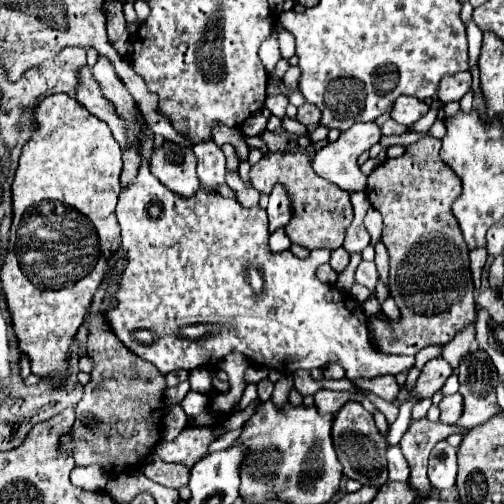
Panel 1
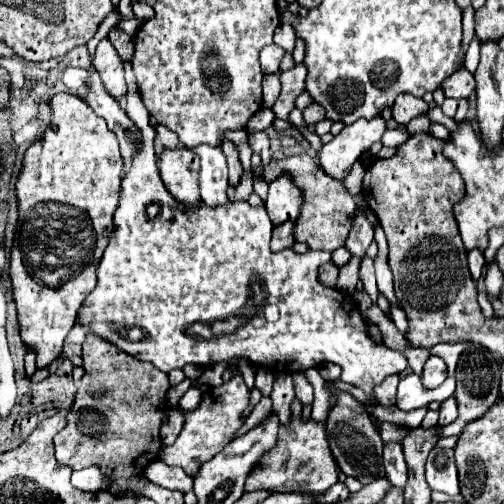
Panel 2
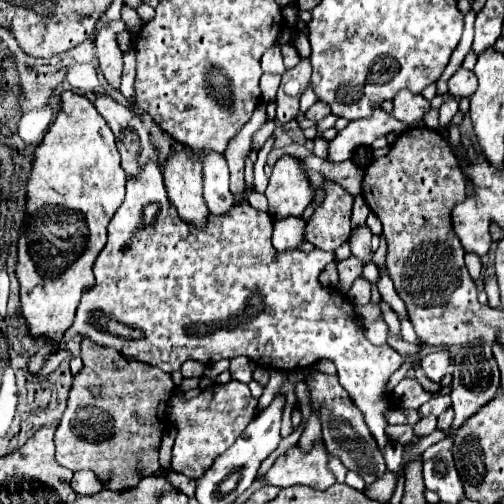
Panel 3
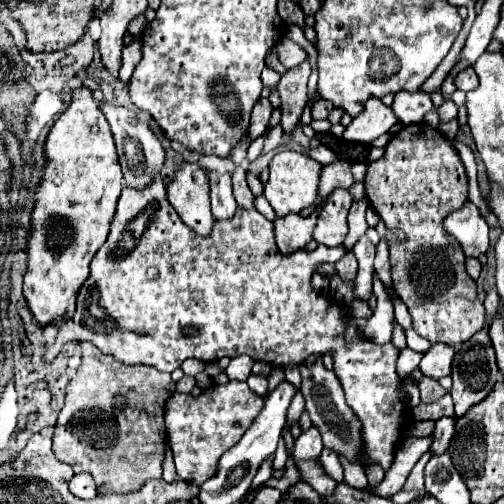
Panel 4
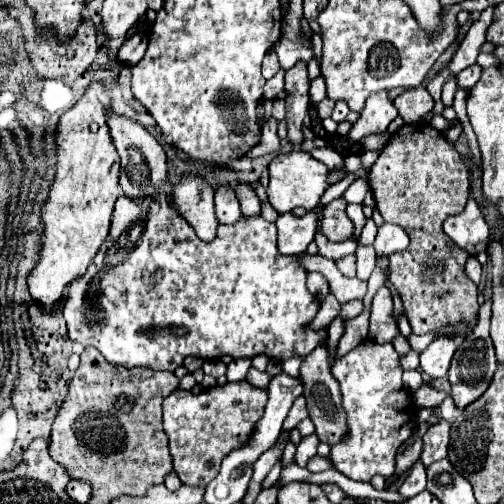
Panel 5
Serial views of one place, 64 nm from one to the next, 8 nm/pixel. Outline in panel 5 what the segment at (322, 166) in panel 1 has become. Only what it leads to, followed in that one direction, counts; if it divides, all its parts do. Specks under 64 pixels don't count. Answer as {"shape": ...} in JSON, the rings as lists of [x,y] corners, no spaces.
{"shape":[[[388,92],[370,94],[364,110],[360,112],[358,120],[352,124],[348,138],[350,140],[362,140],[370,134],[384,132],[396,116],[398,116],[398,112],[396,112],[394,104],[388,100]]]}

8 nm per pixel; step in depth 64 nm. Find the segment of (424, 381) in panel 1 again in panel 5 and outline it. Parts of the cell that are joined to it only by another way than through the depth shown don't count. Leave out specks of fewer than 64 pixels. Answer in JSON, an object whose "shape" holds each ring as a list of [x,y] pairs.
{"shape":[[[448,336],[436,338],[436,340],[420,354],[420,370],[422,370],[424,374],[428,374],[432,380],[446,376],[454,352],[456,352],[456,342],[454,342],[454,338],[448,338]]]}

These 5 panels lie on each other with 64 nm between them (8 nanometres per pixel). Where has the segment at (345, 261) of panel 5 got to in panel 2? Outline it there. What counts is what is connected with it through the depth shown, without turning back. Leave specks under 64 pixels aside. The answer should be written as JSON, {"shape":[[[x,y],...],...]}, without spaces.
{"shape":[[[352,256],[350,262],[340,268],[340,276],[338,276],[336,288],[342,290],[342,292],[352,294],[356,290],[356,284],[358,284],[358,268],[360,268],[360,258]]]}

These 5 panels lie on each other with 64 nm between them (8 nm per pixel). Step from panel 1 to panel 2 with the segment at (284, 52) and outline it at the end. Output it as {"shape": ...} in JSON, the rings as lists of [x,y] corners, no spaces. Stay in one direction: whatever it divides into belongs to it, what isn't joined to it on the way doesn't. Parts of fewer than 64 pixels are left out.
{"shape":[[[280,24],[280,26],[276,28],[274,42],[276,42],[284,52],[294,52],[294,46],[296,46],[296,34],[294,34],[292,26],[290,26],[290,24]]]}

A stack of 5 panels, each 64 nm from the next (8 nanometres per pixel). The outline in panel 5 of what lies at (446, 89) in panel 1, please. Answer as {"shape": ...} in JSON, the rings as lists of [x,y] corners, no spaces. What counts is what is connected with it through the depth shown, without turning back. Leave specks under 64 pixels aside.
{"shape":[[[468,66],[458,74],[458,86],[462,90],[470,90],[478,80],[480,80],[480,68],[476,66]]]}

